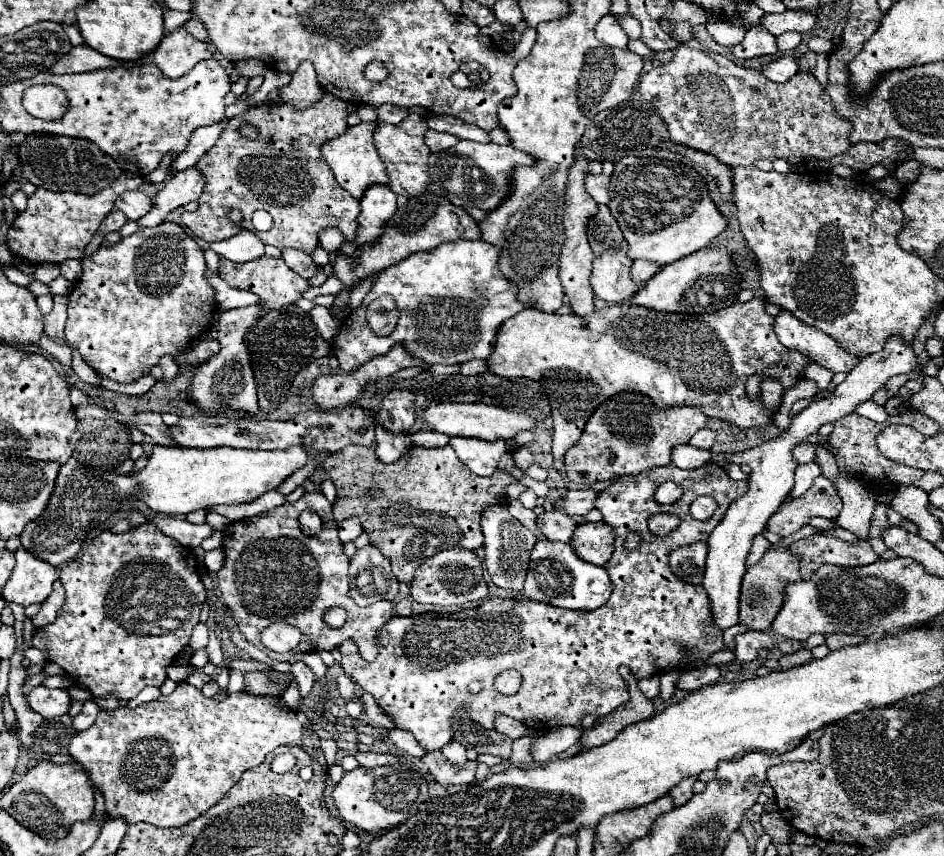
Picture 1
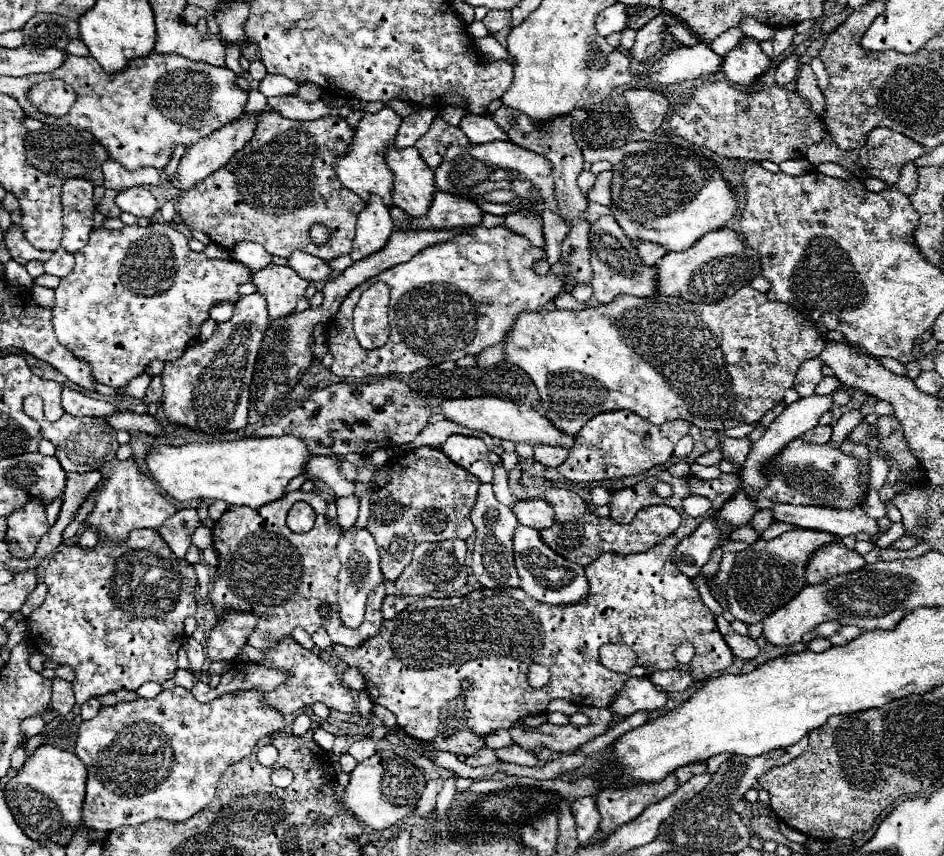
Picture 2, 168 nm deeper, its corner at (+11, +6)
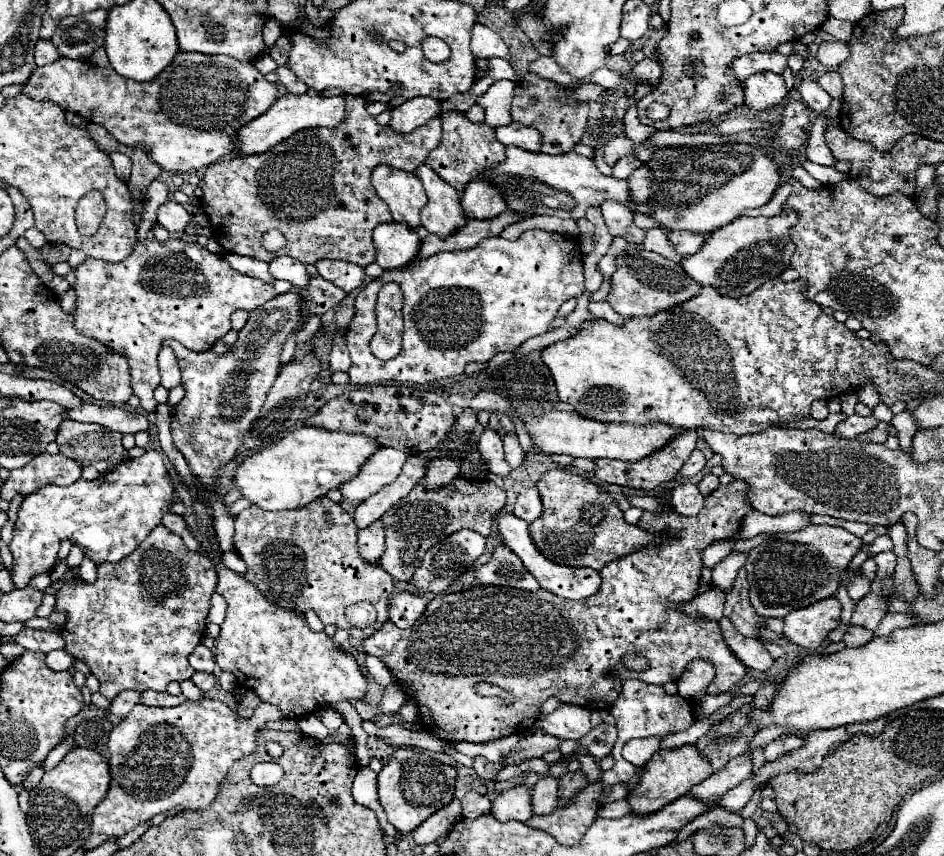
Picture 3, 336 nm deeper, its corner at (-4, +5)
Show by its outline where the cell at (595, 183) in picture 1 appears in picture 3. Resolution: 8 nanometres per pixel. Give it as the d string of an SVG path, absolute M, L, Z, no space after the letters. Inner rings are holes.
M647 164L639 166L627 182L631 188L631 200L633 202L645 202L647 198L651 198L651 172L649 172Z

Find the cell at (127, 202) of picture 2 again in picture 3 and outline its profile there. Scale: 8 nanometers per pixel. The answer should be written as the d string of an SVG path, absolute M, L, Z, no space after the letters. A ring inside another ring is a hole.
M165 202L157 210L157 222L169 232L183 232L185 226L189 224L189 220L191 220L189 210L185 210L177 202Z

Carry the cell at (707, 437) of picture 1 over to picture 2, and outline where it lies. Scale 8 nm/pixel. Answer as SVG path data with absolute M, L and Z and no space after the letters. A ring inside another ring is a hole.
M690 435L682 437L678 443L676 443L676 449L674 449L674 455L680 459L680 457L686 457L694 447L694 439Z

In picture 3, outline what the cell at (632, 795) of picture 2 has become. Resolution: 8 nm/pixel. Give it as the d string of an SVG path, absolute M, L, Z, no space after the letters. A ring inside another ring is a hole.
M685 744L675 750L657 750L653 754L653 758L645 764L641 782L631 792L627 802L631 804L633 814L641 814L641 816L653 814L653 812L661 810L663 806L671 804L673 800L677 800L679 796L687 794L695 784L703 782L711 774L713 774L711 764L707 764L707 760L703 760L703 756L699 756L699 750L693 744Z

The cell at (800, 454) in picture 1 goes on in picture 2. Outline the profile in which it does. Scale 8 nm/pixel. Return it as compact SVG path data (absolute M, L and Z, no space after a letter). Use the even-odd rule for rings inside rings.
M816 425L812 431L806 431L800 439L804 443L828 443L832 429L828 425Z

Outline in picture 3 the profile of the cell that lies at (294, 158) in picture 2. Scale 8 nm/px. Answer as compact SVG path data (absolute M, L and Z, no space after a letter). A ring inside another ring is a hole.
M345 94L345 102L347 120L337 128L301 130L263 154L221 160L207 166L201 178L201 208L205 210L213 236L223 246L223 250L263 262L271 262L279 256L291 256L303 264L317 264L319 260L327 258L345 260L359 266L375 262L375 246L371 240L373 228L377 224L391 222L393 218L387 204L377 196L371 184L371 172L379 164L415 172L415 168L419 168L419 164L423 164L429 152L439 144L441 120L433 118L409 134L399 134L391 126L379 126L375 118L369 116L363 96ZM269 228L279 228L285 234L287 244L279 252L267 252L261 246L261 236Z

